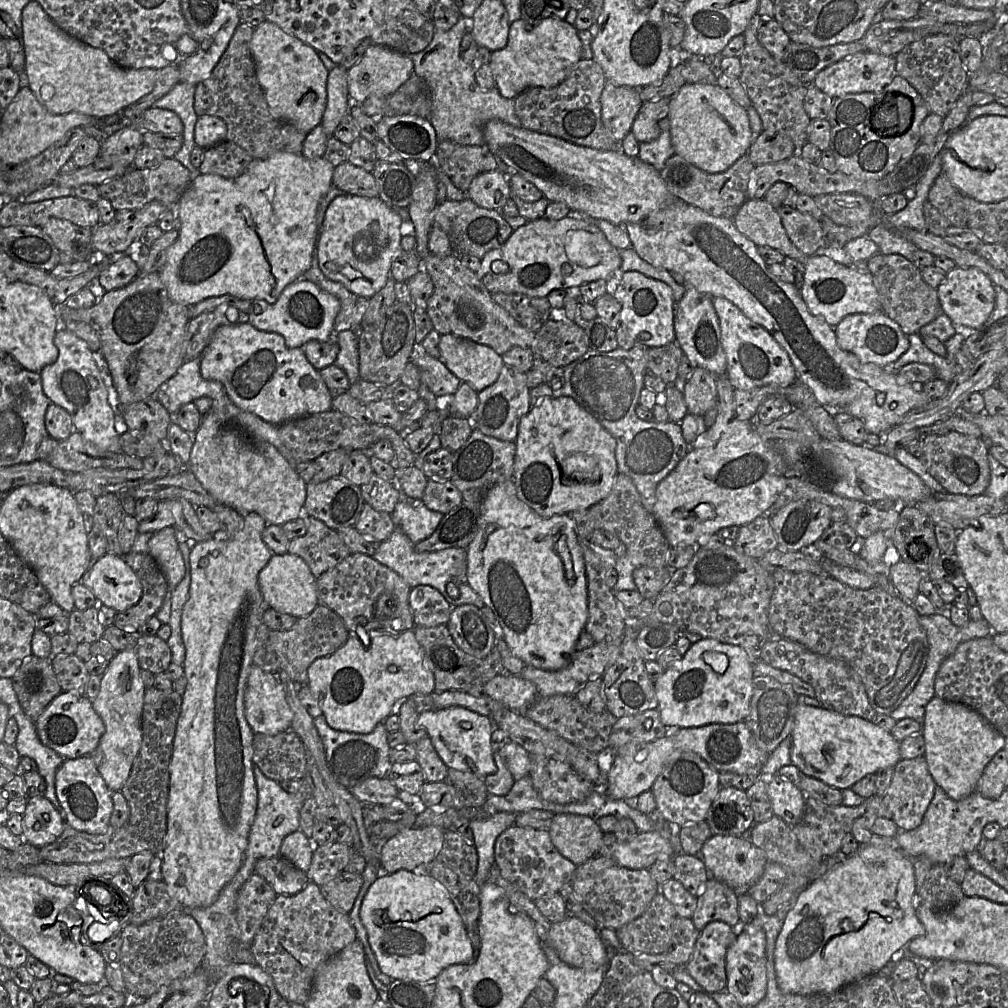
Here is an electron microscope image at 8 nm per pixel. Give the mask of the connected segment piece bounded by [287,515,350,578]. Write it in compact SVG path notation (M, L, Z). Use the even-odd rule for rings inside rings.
M302 518L307 523L307 532L290 541L287 553L301 557L318 578L343 561L350 551L337 530L315 518Z

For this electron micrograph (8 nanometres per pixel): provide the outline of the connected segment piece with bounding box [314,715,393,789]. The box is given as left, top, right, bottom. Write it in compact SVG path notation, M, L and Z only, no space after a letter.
M323 715L314 718L314 724L325 748L327 765L339 784L352 789L370 777L389 778L393 763L387 741L388 732L383 722L368 734L335 730L326 723Z

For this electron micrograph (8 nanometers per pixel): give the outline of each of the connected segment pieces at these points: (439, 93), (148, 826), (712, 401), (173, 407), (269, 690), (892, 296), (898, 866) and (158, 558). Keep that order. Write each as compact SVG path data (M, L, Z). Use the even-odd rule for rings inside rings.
M460 16L458 22L449 30L435 30L429 45L422 51L411 56L414 63L413 73L424 80L427 85L431 101L432 111L429 117L435 128L438 141L451 140L462 145L483 145L483 126L492 119L497 119L515 127L520 127L521 122L515 113L514 99L503 97L496 87L482 89L475 80L475 69L461 59L460 44L463 35L470 32L471 18Z
M153 687L146 689L141 716L141 747L133 760L130 775L120 791L130 808L127 822L122 827L110 826L104 834L90 834L66 826L54 842L40 848L42 862L89 864L111 858L128 859L143 851L160 854L167 833L169 768L182 701L183 697L172 690L161 691Z
M695 368L682 387L689 414L703 416L717 406L717 377L703 368Z
M197 358L184 360L177 372L156 391L155 397L170 414L176 414L183 405L200 397L206 396L214 400L225 393L220 382L202 377L200 359Z
M256 665L248 678L245 716L255 735L289 731L293 721L284 686Z
M878 253L865 261L878 290L882 311L896 321L903 331L919 334L920 329L942 314L938 293L922 278L921 268L899 254Z
M873 837L869 843L860 845L853 854L842 858L840 862L825 875L811 882L793 901L793 908L788 912L783 921L773 952L773 962L778 988L785 994L805 996L829 994L877 973L887 963L894 960L897 955L904 951L911 940L925 934L925 927L916 914L917 903L916 880L912 858L896 847L894 838Z
M168 526L155 532L148 542L148 553L163 573L169 590L174 589L186 574L185 563L179 549L177 529Z

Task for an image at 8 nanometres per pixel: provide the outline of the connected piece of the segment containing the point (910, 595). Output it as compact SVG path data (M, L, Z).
M897 561L888 568L888 577L896 588L898 596L907 603L912 603L926 575L915 566Z

